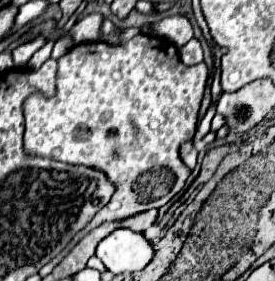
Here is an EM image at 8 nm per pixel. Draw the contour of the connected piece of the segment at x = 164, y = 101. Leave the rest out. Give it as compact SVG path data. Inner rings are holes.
M135 35L123 45L109 45L105 41L81 43L65 53L57 63L55 97L29 95L23 103L25 151L29 155L49 157L69 165L99 169L115 185L111 201L85 229L91 231L105 221L121 221L149 209L159 209L171 201L191 175L191 169L179 159L179 145L195 135L197 115L208 78L205 63L185 67L177 57L177 47L171 41L153 35ZM161 171L167 171L173 179L159 179Z

